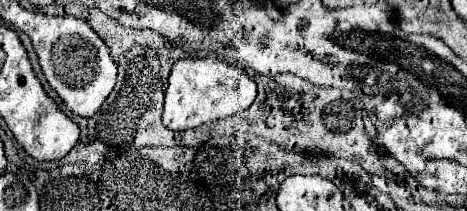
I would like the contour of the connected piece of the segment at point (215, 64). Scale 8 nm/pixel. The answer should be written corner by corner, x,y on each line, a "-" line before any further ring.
213,57
207,59
181,59
173,65
169,75
169,85
165,91
163,125
171,131
195,129
203,123
227,119
251,107
257,97
257,87
253,79
239,67

